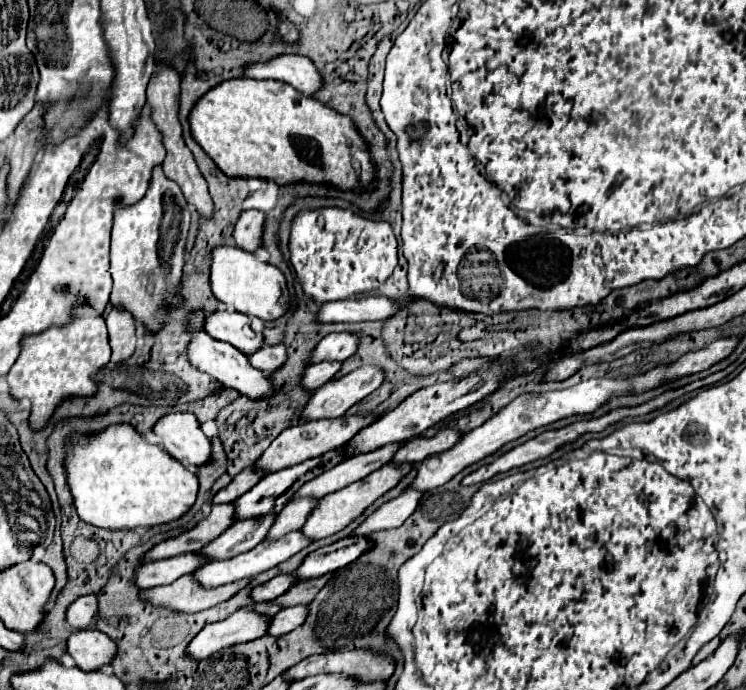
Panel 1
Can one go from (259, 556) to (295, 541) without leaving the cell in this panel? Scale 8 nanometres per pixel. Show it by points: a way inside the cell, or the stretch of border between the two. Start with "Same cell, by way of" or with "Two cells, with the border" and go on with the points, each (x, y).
Same cell, by way of (283, 549)

